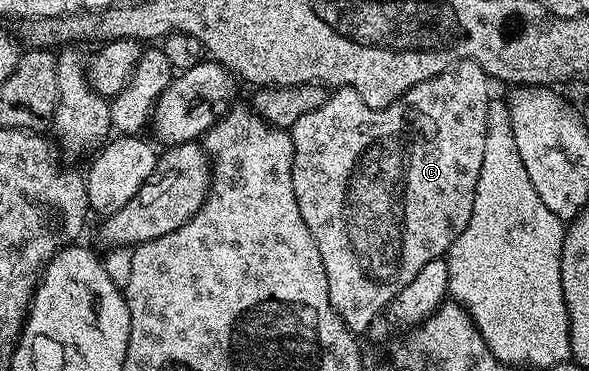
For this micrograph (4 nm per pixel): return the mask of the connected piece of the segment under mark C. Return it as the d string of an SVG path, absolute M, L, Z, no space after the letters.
M458 61L450 70L409 88L383 110L369 108L356 90L340 86L328 93L321 108L305 112L289 128L293 140L293 196L297 196L301 220L309 224L309 232L317 240L333 308L352 334L370 331L397 292L429 260L443 258L453 240L465 232L473 212L481 160L485 160L487 109L493 101L490 84L489 75L476 62Z

